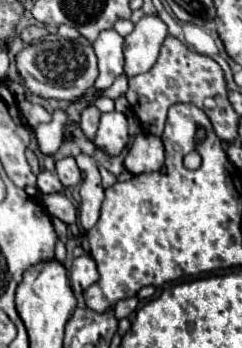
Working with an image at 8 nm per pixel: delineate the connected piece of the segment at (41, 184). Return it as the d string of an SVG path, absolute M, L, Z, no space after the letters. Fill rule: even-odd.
M40 172L38 174L38 184L36 184L38 188L40 188L40 192L42 194L54 194L54 192L62 192L62 184L60 184L60 180L58 180L58 176L56 174L52 174L52 172Z

